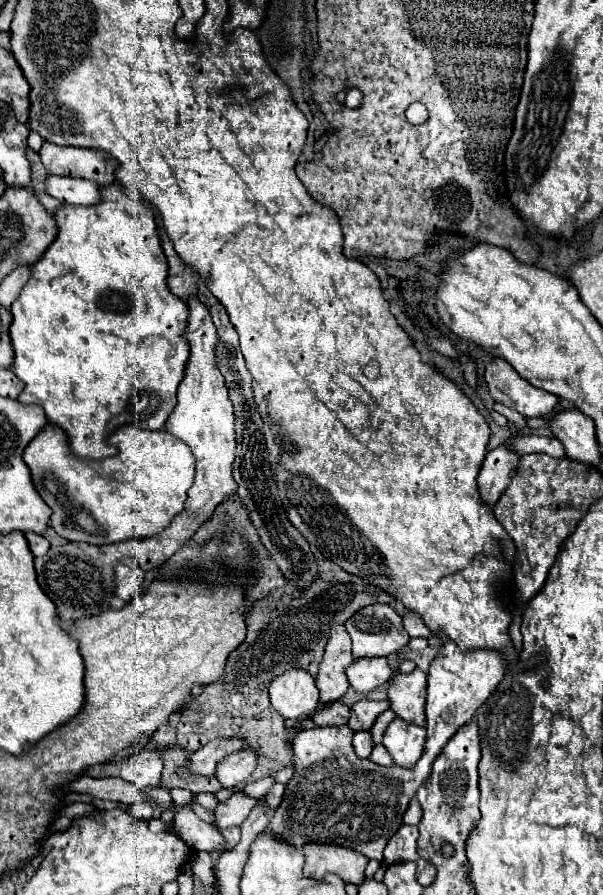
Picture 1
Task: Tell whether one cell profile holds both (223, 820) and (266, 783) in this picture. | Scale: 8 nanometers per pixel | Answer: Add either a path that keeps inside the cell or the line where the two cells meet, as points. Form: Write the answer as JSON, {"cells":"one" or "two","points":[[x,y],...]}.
{"cells":"two","points":[[244,790],[249,796],[256,798],[258,801]]}

